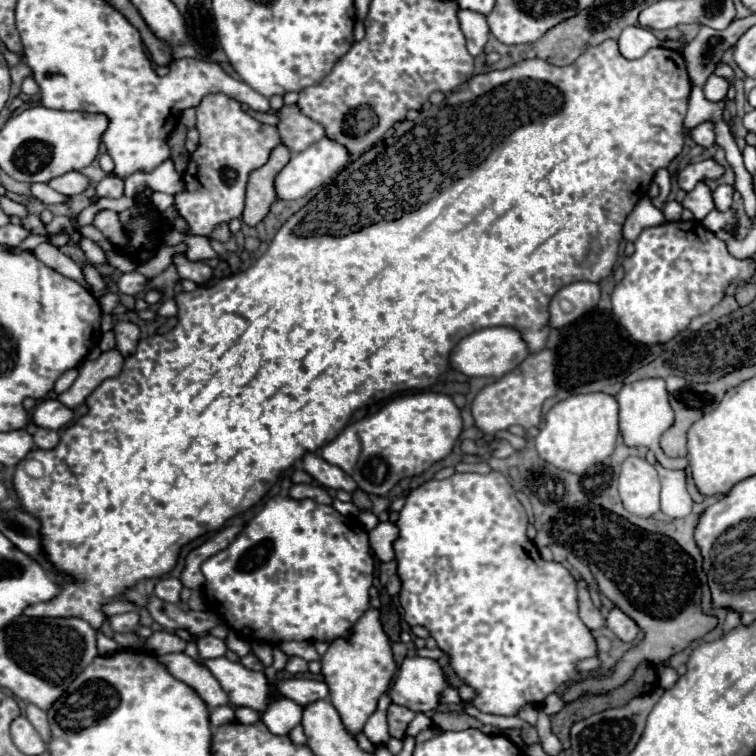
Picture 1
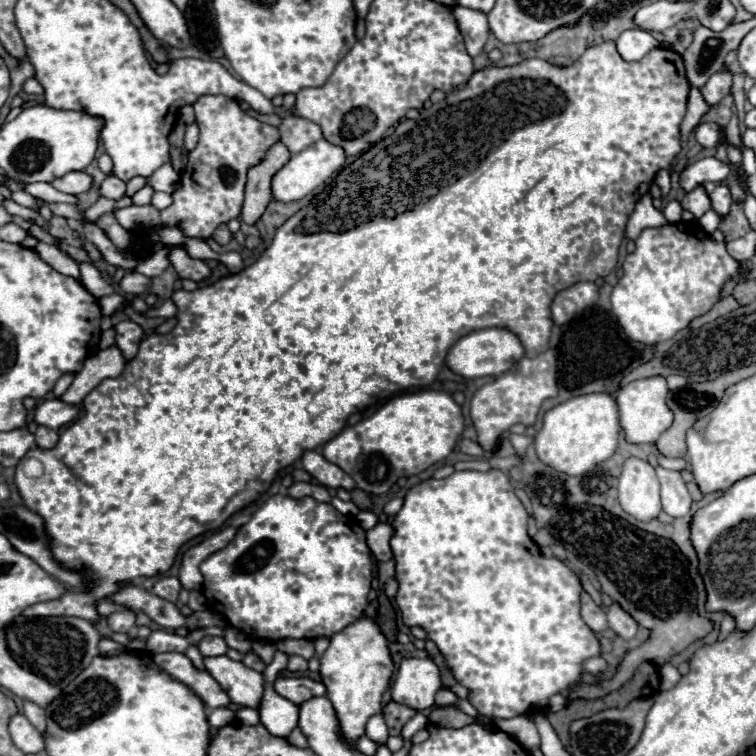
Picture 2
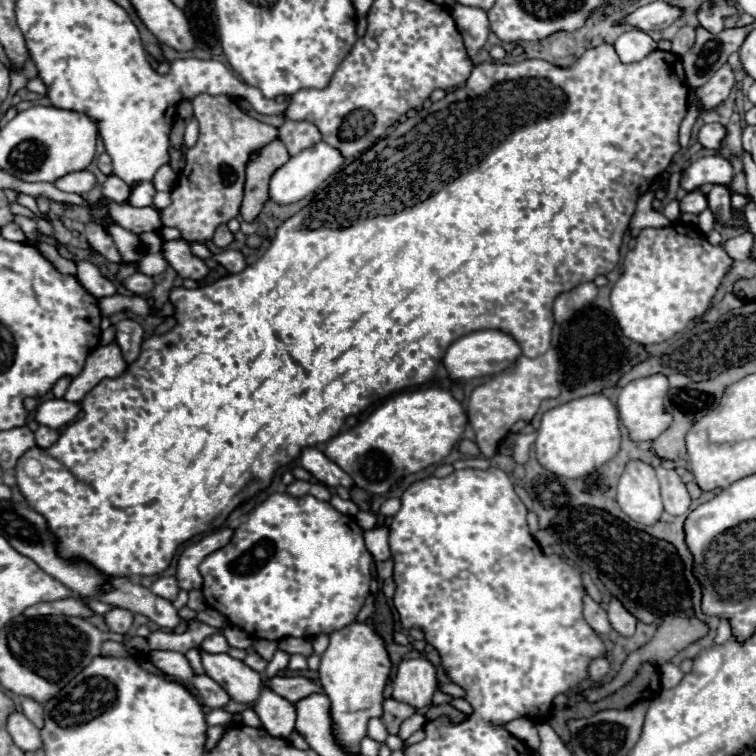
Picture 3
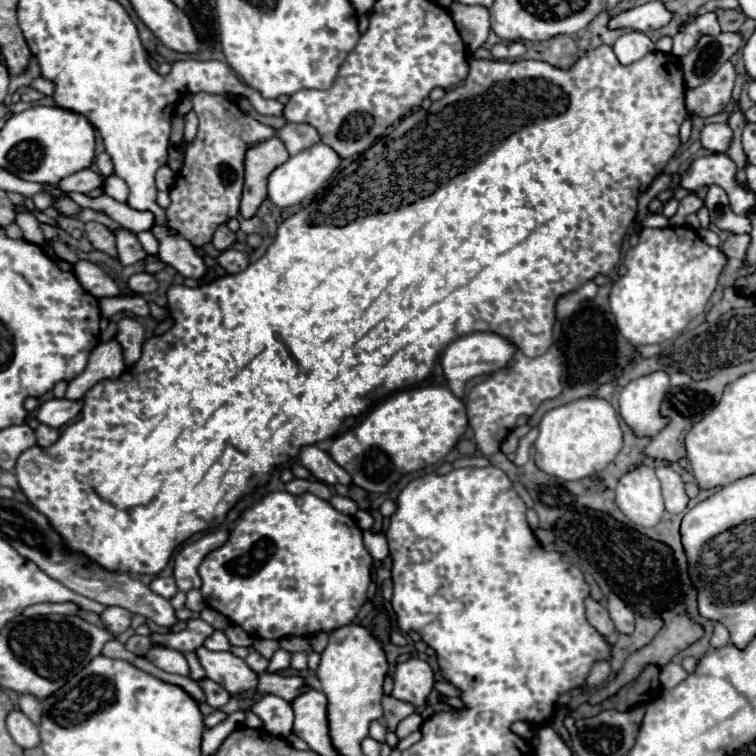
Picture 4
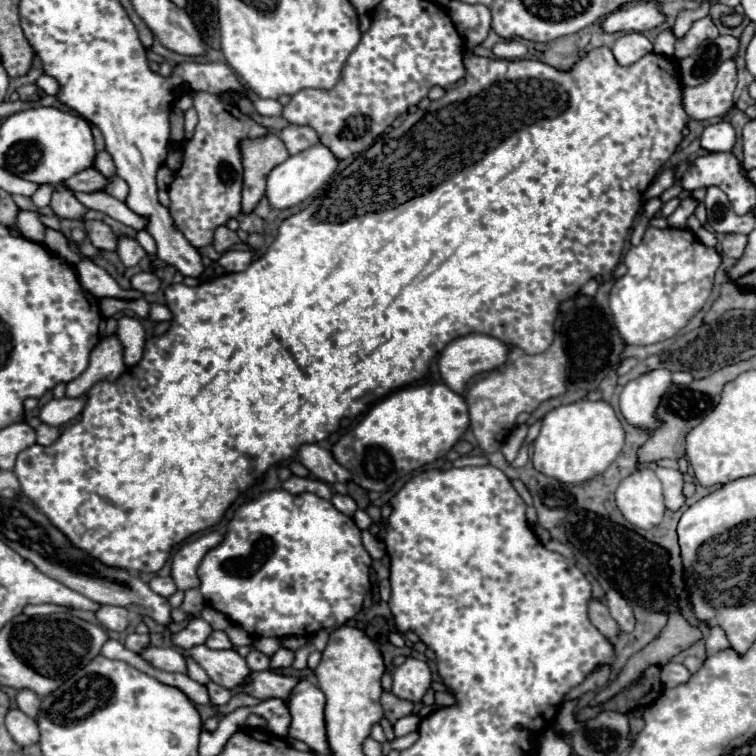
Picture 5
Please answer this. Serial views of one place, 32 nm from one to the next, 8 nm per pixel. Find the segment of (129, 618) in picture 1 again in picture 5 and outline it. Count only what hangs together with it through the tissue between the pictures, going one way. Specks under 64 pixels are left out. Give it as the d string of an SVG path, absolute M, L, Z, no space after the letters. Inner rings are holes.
M102 606L100 612L96 612L96 618L102 626L106 626L112 632L124 632L128 628L128 610L120 606Z

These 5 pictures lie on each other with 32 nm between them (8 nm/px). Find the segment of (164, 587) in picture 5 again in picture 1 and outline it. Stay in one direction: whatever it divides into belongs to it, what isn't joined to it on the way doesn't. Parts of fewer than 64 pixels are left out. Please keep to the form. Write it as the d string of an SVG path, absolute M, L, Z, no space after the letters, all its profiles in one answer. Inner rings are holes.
M162 578L154 588L158 598L162 598L164 602L172 602L172 604L180 602L180 590L182 590L182 582L178 578Z

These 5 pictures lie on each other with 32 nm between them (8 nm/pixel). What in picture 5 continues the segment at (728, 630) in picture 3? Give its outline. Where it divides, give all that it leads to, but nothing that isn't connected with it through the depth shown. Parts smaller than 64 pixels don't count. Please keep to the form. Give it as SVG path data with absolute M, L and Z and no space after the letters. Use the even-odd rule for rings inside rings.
M714 626L708 640L706 640L706 654L714 654L714 652L720 652L724 648L728 648L728 638L726 638L726 632L720 628L720 626Z

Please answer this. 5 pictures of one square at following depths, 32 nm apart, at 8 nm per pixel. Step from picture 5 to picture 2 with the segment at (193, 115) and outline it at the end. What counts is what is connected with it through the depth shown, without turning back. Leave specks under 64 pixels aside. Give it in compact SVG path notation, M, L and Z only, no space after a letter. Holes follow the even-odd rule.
M196 123L190 124L186 128L185 137L184 137L184 146L187 151L193 150L199 138L199 128Z

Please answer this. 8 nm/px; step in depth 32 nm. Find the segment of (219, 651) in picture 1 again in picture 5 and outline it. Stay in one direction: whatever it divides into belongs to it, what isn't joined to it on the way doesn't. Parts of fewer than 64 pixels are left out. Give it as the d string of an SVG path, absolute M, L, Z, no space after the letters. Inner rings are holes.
M212 632L210 638L206 640L206 646L212 650L230 650L232 644L224 632Z

